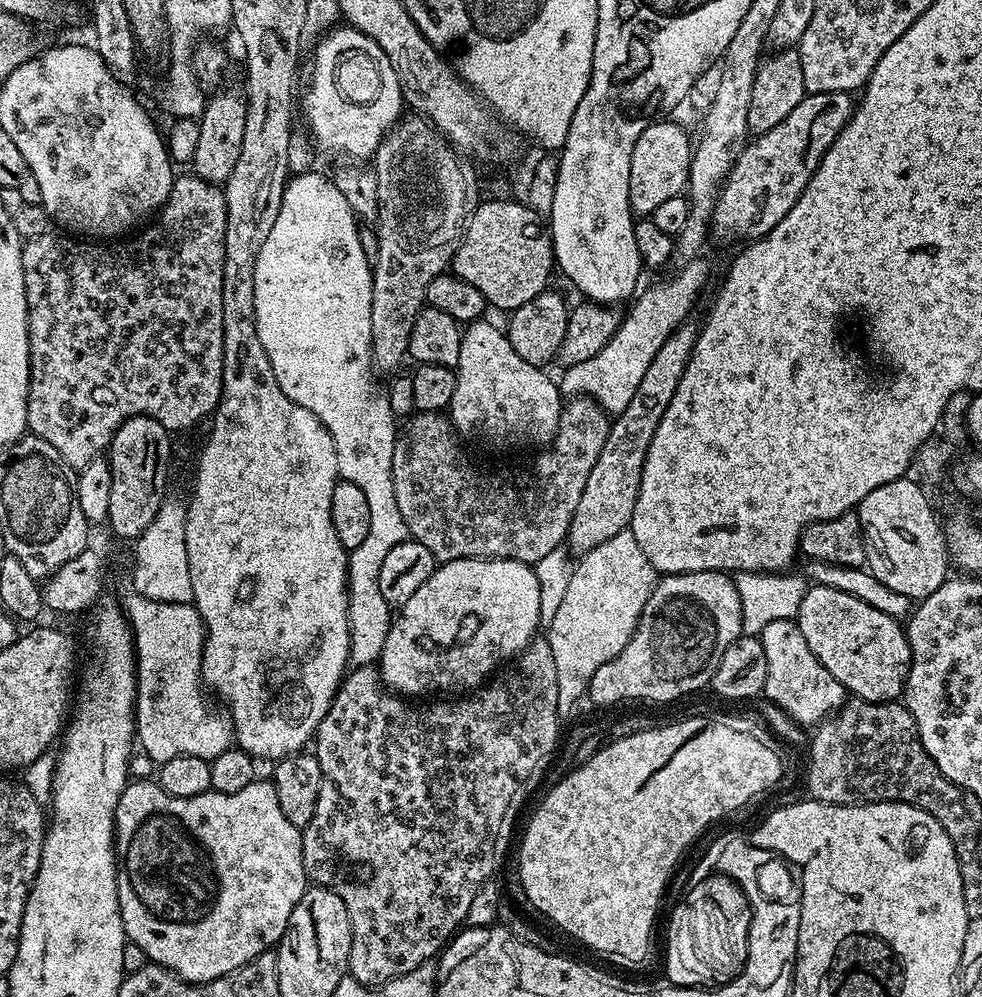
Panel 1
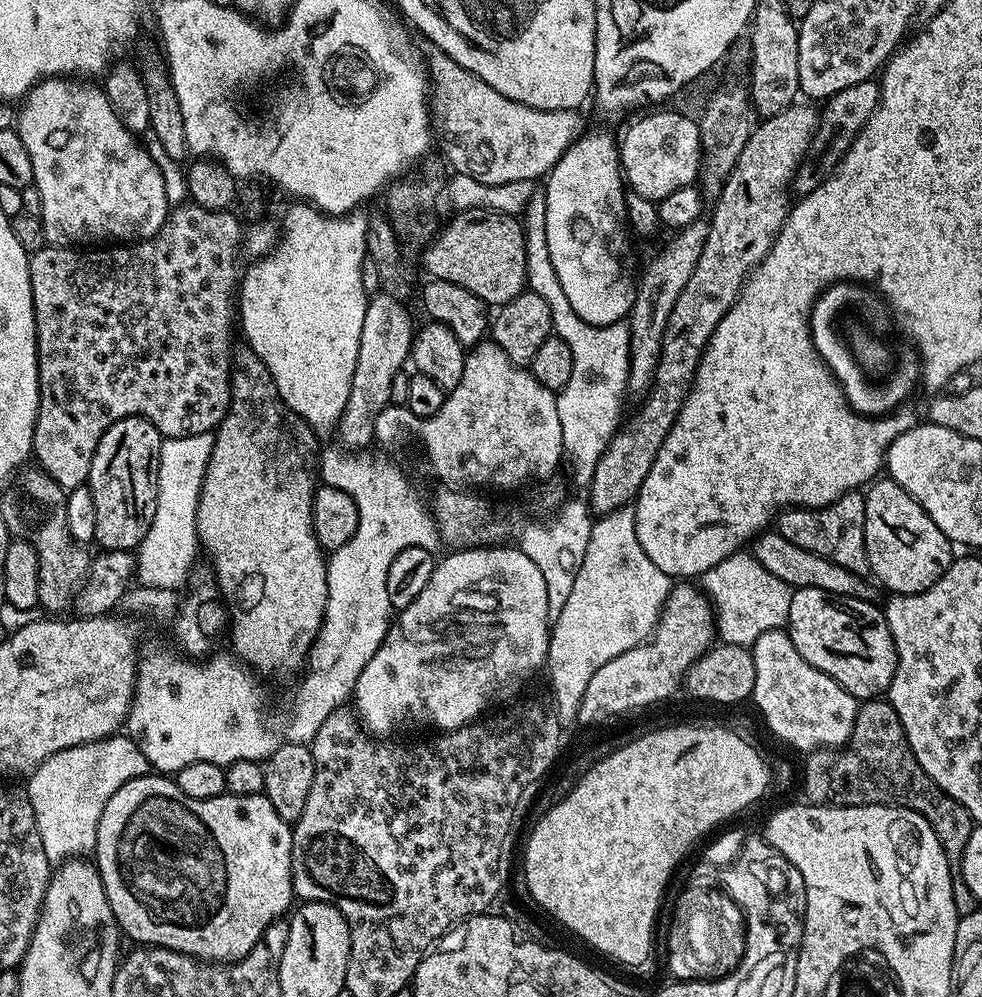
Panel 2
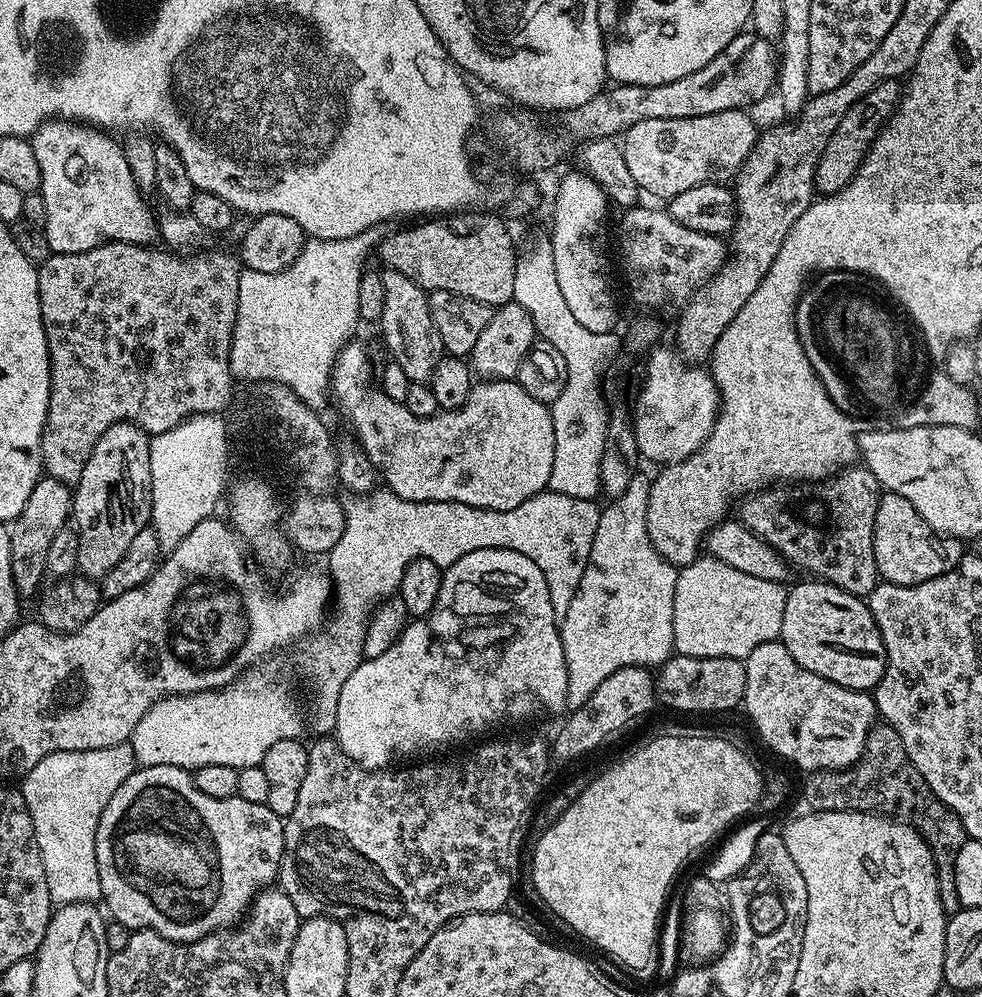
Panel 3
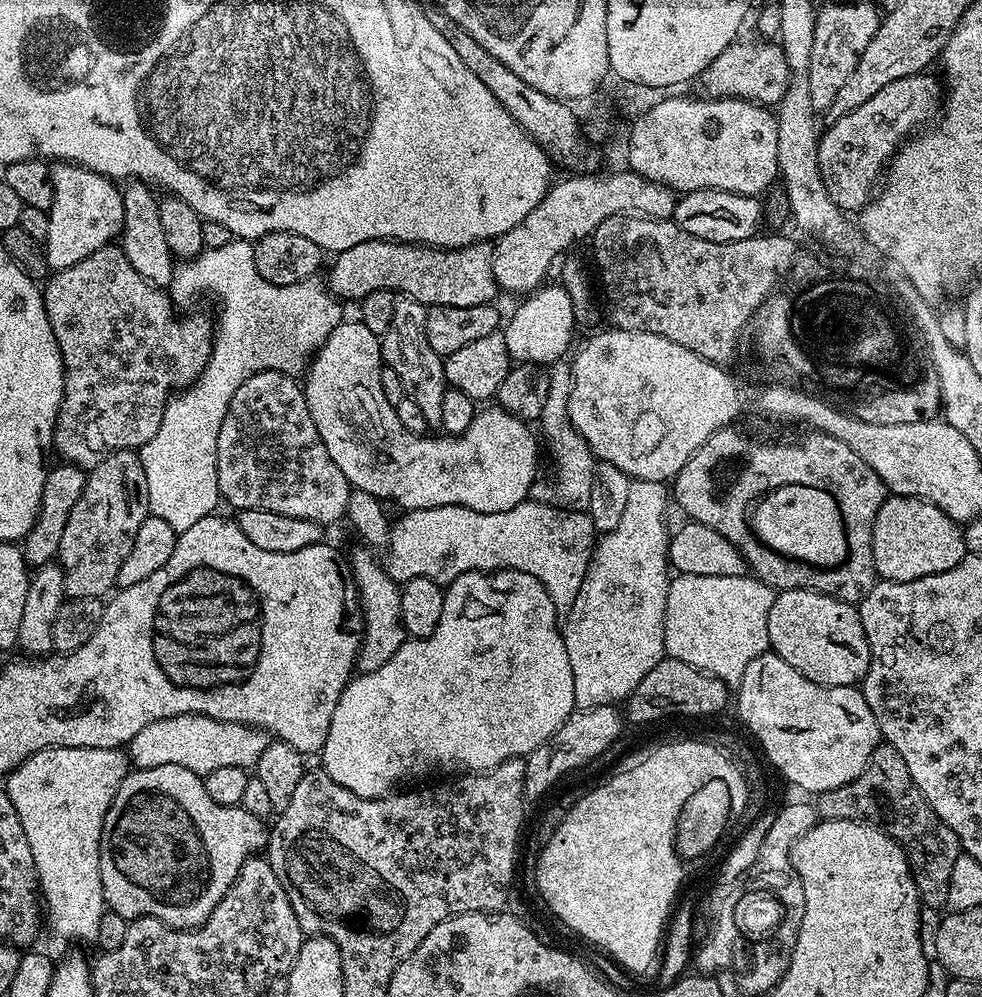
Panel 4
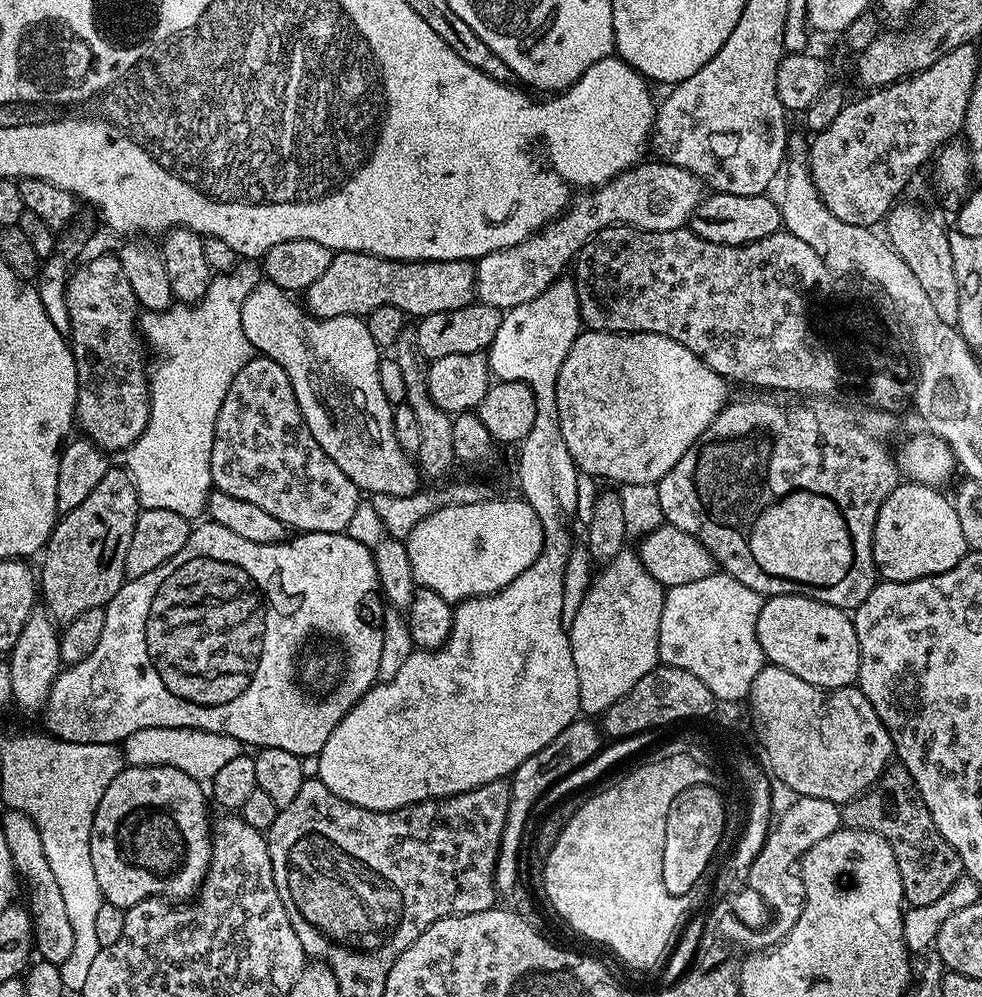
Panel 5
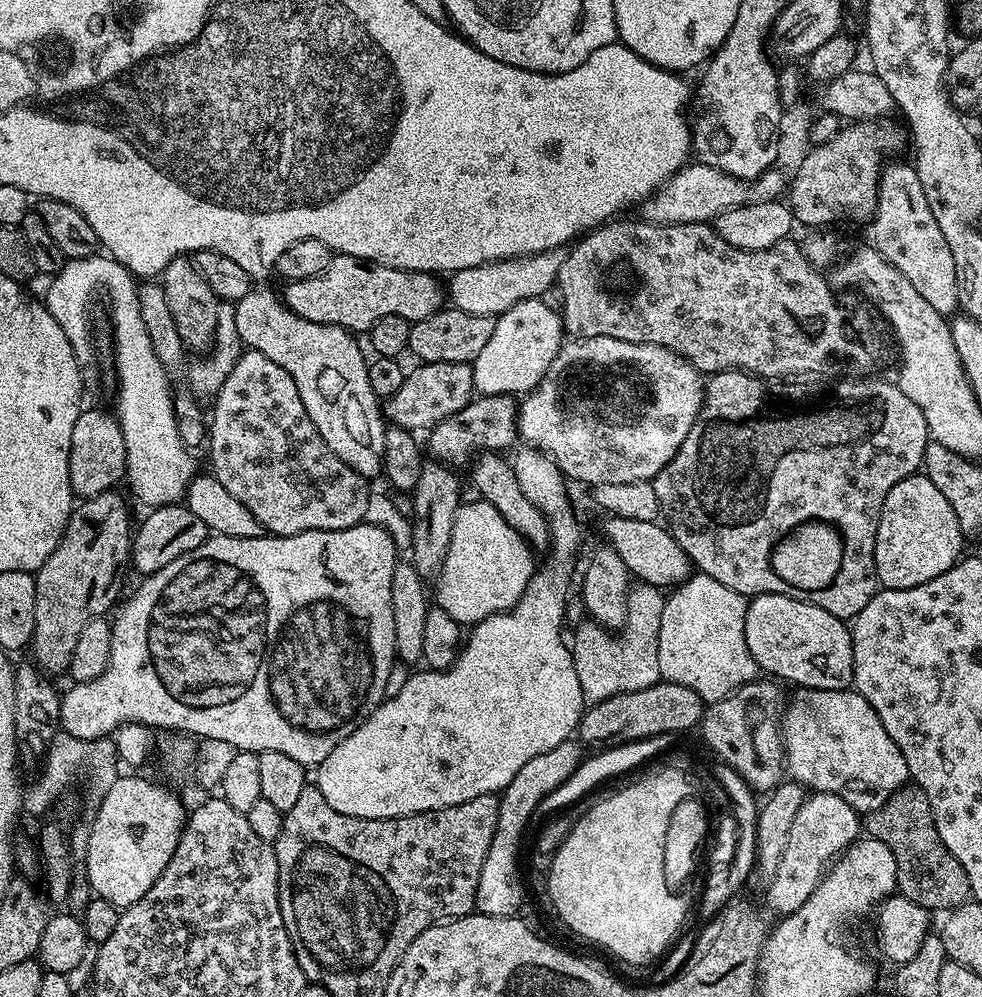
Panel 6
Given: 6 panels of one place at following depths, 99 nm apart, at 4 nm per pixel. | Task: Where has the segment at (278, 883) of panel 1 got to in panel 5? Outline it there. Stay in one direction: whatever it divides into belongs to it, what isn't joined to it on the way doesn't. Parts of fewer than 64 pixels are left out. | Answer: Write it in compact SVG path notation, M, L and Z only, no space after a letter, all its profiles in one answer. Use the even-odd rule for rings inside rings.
M128 766L117 774L110 786L106 786L106 794L102 794L102 802L98 802L94 826L90 830L90 859L94 862L94 878L98 878L105 901L127 910L138 902L153 898L184 902L187 896L188 899L195 897L204 885L212 861L213 821L210 816L208 820L209 801L205 789L203 792L200 788L203 788L201 781L170 766Z

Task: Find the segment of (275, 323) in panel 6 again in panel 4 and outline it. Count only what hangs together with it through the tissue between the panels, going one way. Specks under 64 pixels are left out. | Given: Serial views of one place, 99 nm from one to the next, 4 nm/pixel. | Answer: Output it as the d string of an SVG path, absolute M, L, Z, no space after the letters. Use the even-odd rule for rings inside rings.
M352 318L352 320L345 319L340 323L328 335L326 342L316 349L310 361L310 367L307 369L306 375L302 380L306 406L310 410L310 418L314 418L314 426L318 426L318 438L322 438L322 446L326 446L326 454L330 454L334 466L338 466L338 470L342 470L342 474L346 474L349 485L353 489L366 490L366 494L374 494L382 502L387 502L389 505L391 505L390 503L397 504L398 507L404 508L400 510L419 510L422 508L437 508L438 506L457 504L463 508L478 510L486 514L498 514L506 510L514 510L514 506L518 506L529 499L531 492L528 491L531 490L532 483L536 480L536 463L540 460L539 454L536 453L536 440L532 437L531 430L528 429L531 427L479 428L479 426L473 426L467 428L461 436L449 436L447 434L439 434L440 436L432 436L433 434L416 436L410 430L406 430L406 426L402 426L402 422L398 422L395 404L391 404L388 401L388 396L382 394L382 386L386 380L385 377L380 377L380 372L382 373L380 337L375 336L370 330L366 330L366 326L360 323L359 319Z

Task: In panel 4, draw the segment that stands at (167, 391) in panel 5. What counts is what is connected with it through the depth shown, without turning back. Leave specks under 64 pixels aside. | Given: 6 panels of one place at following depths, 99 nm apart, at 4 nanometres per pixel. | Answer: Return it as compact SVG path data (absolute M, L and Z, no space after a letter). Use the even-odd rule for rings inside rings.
M320 278L302 280L290 286L275 284L267 289L257 287L254 294L264 304L236 304L233 308L221 310L220 321L217 319L214 324L212 353L204 372L195 384L175 393L168 401L158 434L154 434L154 438L150 438L150 442L146 442L138 452L140 465L146 474L148 511L162 518L162 522L170 522L178 534L188 532L190 526L213 515L217 511L216 504L221 503L217 478L217 438L230 398L234 398L234 390L254 372L285 372L290 377L299 377L309 367L316 349L342 323L341 305Z

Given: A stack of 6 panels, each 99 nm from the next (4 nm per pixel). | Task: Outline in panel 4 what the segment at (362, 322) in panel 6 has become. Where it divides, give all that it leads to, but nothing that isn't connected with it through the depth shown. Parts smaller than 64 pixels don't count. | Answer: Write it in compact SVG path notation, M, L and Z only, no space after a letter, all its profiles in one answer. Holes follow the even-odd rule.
M399 240L360 242L338 254L326 275L326 284L333 296L341 301L359 300L374 290L387 290L425 306L482 306L493 303L498 289L492 265L492 248L487 243L471 244L465 248L434 248L423 244L402 244Z

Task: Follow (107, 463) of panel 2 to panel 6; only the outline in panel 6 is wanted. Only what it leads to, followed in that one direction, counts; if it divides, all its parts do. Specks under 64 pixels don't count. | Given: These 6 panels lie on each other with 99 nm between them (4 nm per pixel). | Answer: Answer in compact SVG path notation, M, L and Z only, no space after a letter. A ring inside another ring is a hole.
M109 490L97 496L89 496L83 502L77 503L72 516L68 519L68 525L64 527L64 533L58 542L58 546L54 550L54 554L50 554L50 558L46 558L46 562L42 562L42 566L34 573L36 578L36 593L34 594L34 634L32 635L30 653L32 652L33 657L31 656L31 659L34 661L36 667L40 669L41 673L47 674L49 677L56 676L59 672L61 672L61 674L67 673L68 663L74 654L74 646L78 642L78 634L82 634L82 629L85 628L86 622L90 622L99 616L104 616L108 614L108 611L111 613L113 611L112 603L114 603L116 599L118 599L117 601L121 599L120 579L124 576L124 564L126 568L129 560L130 524L128 528L128 508L124 505L123 498L116 493L116 490Z

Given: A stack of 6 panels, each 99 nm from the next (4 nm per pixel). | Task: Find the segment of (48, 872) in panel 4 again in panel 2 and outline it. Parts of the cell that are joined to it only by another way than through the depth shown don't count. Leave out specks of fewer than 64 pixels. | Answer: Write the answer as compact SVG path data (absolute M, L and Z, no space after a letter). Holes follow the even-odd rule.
M112 734L106 740L95 742L78 742L73 748L62 748L58 754L45 756L44 761L36 765L35 772L27 777L26 791L28 800L34 806L34 818L48 863L59 866L65 860L91 853L96 847L98 822L102 818L102 810L108 799L126 782L149 775L149 772L146 754L138 750L136 743L127 734Z

